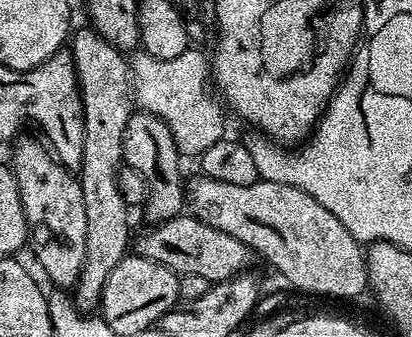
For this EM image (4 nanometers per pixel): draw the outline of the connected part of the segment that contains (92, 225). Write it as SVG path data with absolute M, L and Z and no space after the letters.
M91 27L80 29L77 33L75 30L70 41L70 52L76 64L76 78L84 107L84 146L78 176L82 203L86 203L86 255L74 286L74 302L80 311L92 311L99 306L106 279L110 279L110 271L118 267L130 249L130 207L124 201L116 177L124 159L122 135L134 111L132 74L129 58L117 46L97 35Z

